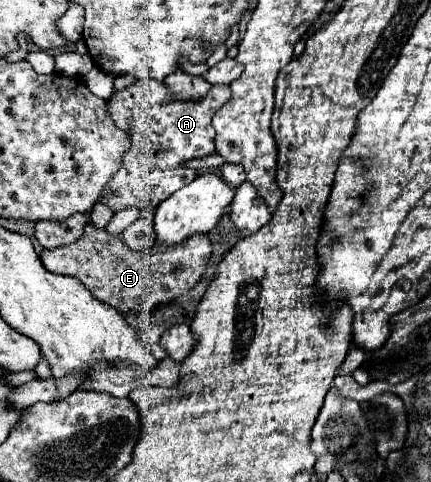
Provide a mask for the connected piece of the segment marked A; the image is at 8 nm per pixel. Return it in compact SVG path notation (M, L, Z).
M135 81L127 89L115 91L113 97L109 99L109 113L117 127L131 133L131 149L125 153L121 169L107 183L101 201L107 203L113 211L121 211L127 205L137 205L139 209L147 209L147 207L157 207L177 189L191 183L197 172L191 168L183 168L183 161L215 153L215 129L211 125L211 117L223 107L223 103L229 101L229 97L231 97L229 85L213 85L209 93L199 101L177 101L169 97L169 89L164 82L159 81Z

